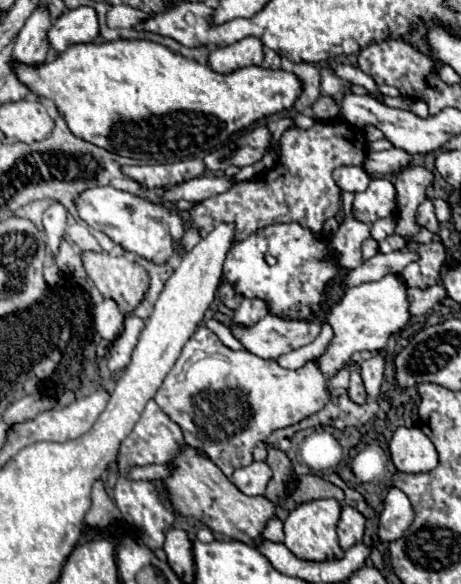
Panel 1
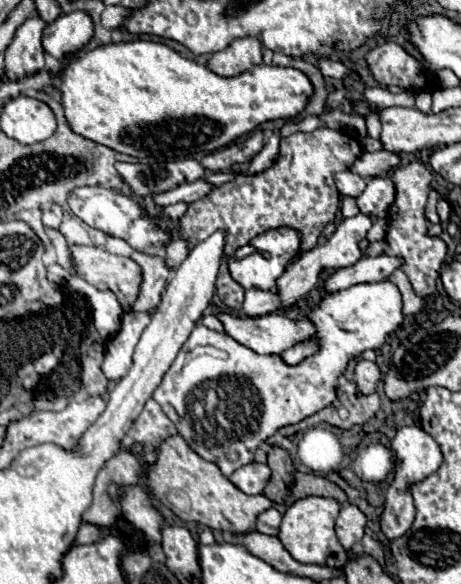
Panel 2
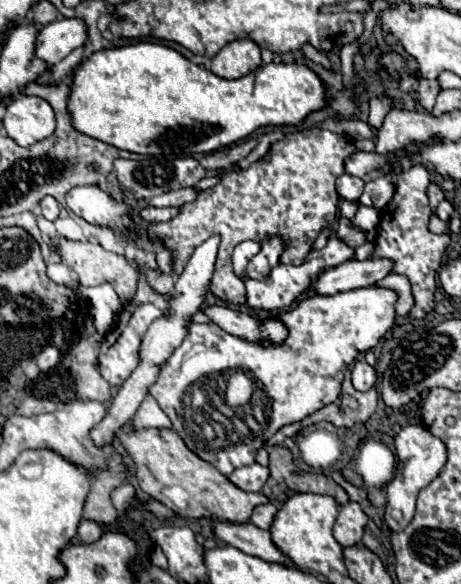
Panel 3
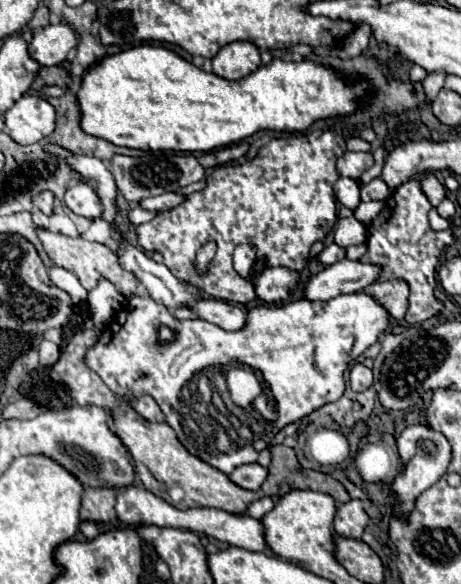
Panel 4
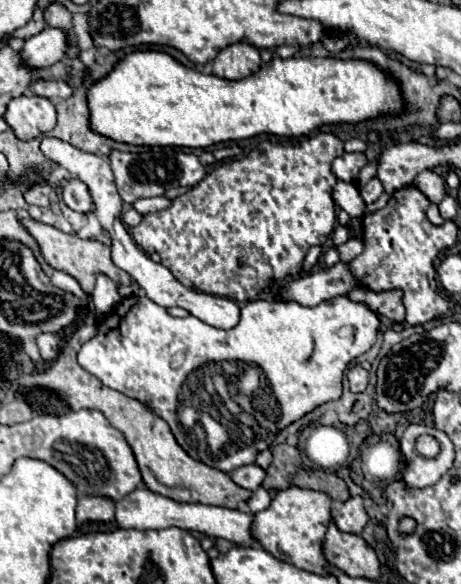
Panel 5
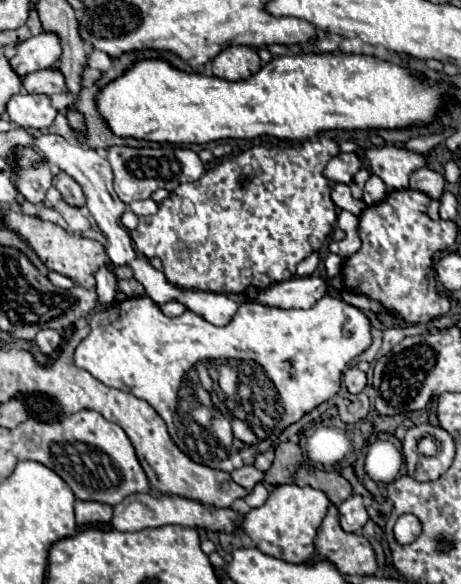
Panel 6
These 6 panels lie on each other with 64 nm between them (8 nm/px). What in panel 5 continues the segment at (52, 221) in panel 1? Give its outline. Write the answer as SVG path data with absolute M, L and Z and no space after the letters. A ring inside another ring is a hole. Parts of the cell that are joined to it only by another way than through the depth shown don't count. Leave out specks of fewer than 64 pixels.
M44 184L44 186L34 186L34 188L30 188L28 192L26 192L26 202L28 204L36 204L36 206L40 206L40 208L50 208L50 192L52 192L52 188L48 186L48 184Z

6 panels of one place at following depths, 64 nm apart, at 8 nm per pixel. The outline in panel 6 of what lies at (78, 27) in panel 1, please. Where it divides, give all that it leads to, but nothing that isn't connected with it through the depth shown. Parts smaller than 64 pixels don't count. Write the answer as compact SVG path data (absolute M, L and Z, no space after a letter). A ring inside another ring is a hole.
M42 32L18 46L10 64L18 76L26 76L36 70L46 70L60 60L60 40L56 40L54 32Z

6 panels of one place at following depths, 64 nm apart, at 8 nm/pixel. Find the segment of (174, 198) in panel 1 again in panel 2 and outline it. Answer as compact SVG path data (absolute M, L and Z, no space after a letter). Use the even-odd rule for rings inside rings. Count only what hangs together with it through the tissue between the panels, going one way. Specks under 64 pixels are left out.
M200 178L192 184L180 184L174 190L156 194L154 202L160 206L168 206L168 204L176 204L176 202L188 202L190 204L190 202L196 202L196 200L208 196L208 192L212 192L212 188L216 188L216 186L206 182L204 178Z

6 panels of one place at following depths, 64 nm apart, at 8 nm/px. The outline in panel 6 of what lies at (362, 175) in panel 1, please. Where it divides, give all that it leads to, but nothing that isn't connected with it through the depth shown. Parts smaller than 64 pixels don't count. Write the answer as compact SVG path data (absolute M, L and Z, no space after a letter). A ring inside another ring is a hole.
M334 184L334 188L332 188L332 200L334 200L334 204L338 208L348 210L354 216L360 216L360 212L366 208L364 200L354 198L352 192L350 192L350 186L346 186L346 184Z

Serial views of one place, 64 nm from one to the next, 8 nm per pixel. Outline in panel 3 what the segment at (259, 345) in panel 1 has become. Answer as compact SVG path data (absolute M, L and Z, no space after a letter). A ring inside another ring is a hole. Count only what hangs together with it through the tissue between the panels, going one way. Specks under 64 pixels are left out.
M208 306L204 308L204 314L210 316L210 320L216 322L228 334L240 336L242 340L248 340L254 344L280 346L288 338L286 324L274 316L260 318L256 314L248 314L226 306Z

